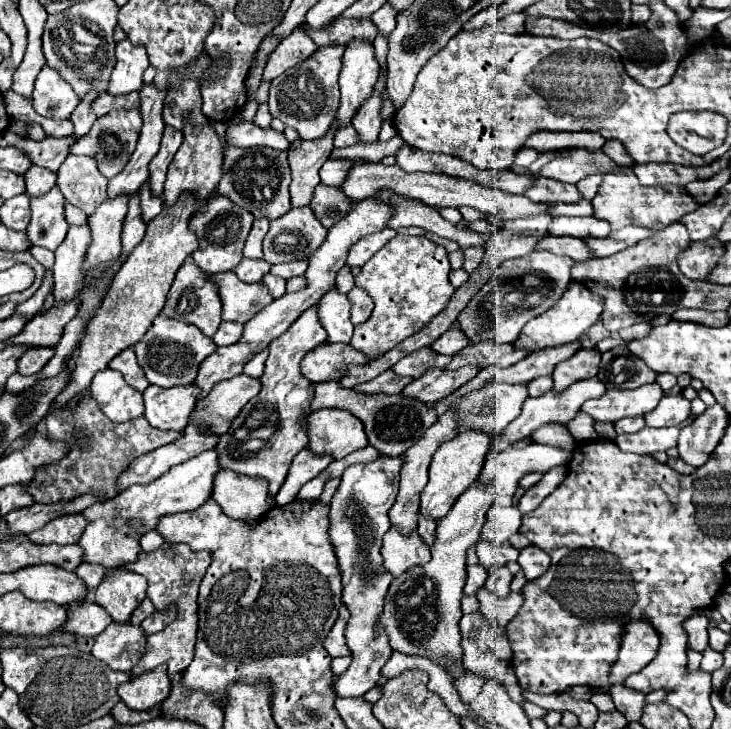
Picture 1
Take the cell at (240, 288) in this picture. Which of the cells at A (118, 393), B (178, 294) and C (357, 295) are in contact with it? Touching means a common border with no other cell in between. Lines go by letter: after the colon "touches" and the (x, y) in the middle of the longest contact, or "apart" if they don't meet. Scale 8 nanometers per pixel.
A: apart
B: touches (219, 297)
C: apart

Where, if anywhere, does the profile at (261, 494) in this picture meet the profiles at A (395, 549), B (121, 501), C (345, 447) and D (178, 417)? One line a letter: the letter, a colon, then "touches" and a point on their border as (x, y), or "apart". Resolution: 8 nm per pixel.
A: apart
B: touches (213, 482)
C: apart
D: apart

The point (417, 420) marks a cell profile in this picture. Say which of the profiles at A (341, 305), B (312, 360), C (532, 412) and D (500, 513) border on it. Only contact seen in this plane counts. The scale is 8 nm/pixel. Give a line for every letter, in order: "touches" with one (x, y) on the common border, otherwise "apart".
A: apart
B: touches (327, 380)
C: apart
D: apart

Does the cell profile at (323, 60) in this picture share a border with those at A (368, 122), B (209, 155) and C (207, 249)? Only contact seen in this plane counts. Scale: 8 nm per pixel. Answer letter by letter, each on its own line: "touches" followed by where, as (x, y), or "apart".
A: apart
B: apart
C: apart

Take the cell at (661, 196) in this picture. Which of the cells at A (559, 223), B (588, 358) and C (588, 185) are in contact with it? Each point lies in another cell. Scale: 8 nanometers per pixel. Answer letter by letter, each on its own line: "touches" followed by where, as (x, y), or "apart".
A: touches (603, 220)
B: apart
C: touches (598, 186)

